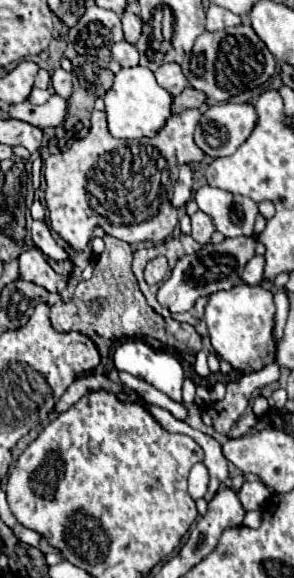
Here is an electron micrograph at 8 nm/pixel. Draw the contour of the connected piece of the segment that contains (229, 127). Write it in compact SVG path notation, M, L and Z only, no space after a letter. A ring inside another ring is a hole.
M216 104L202 114L194 142L210 158L232 156L256 126L256 110L252 104Z

